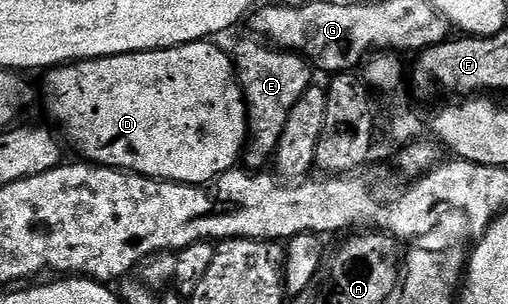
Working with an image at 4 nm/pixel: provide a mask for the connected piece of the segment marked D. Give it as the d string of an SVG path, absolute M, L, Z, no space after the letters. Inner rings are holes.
M197 40L195 44L182 44L178 48L158 48L154 52L129 52L123 56L102 56L98 60L79 60L51 68L46 76L46 104L50 112L64 124L75 139L74 144L89 163L104 168L120 168L150 176L153 180L175 180L178 184L209 184L210 181L235 167L243 159L248 129L246 127L246 98L238 85L238 74L231 53L217 48L217 43Z

